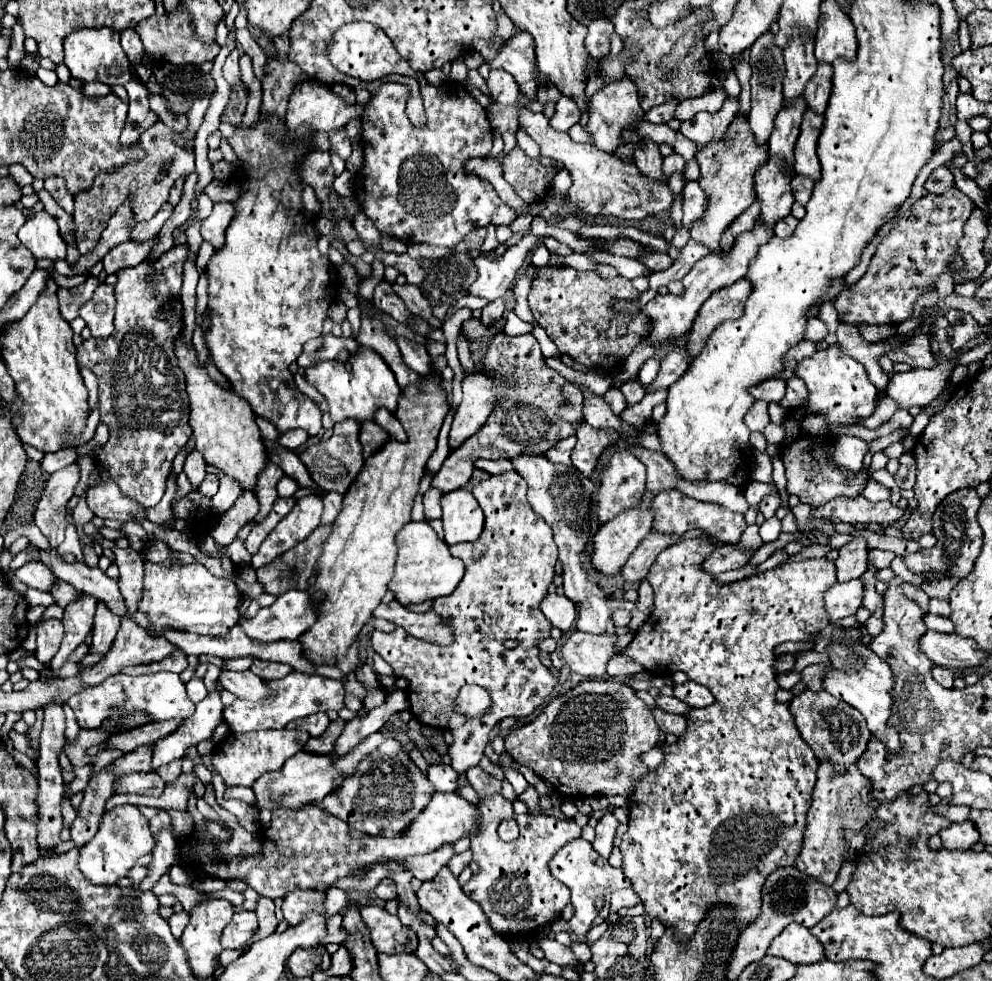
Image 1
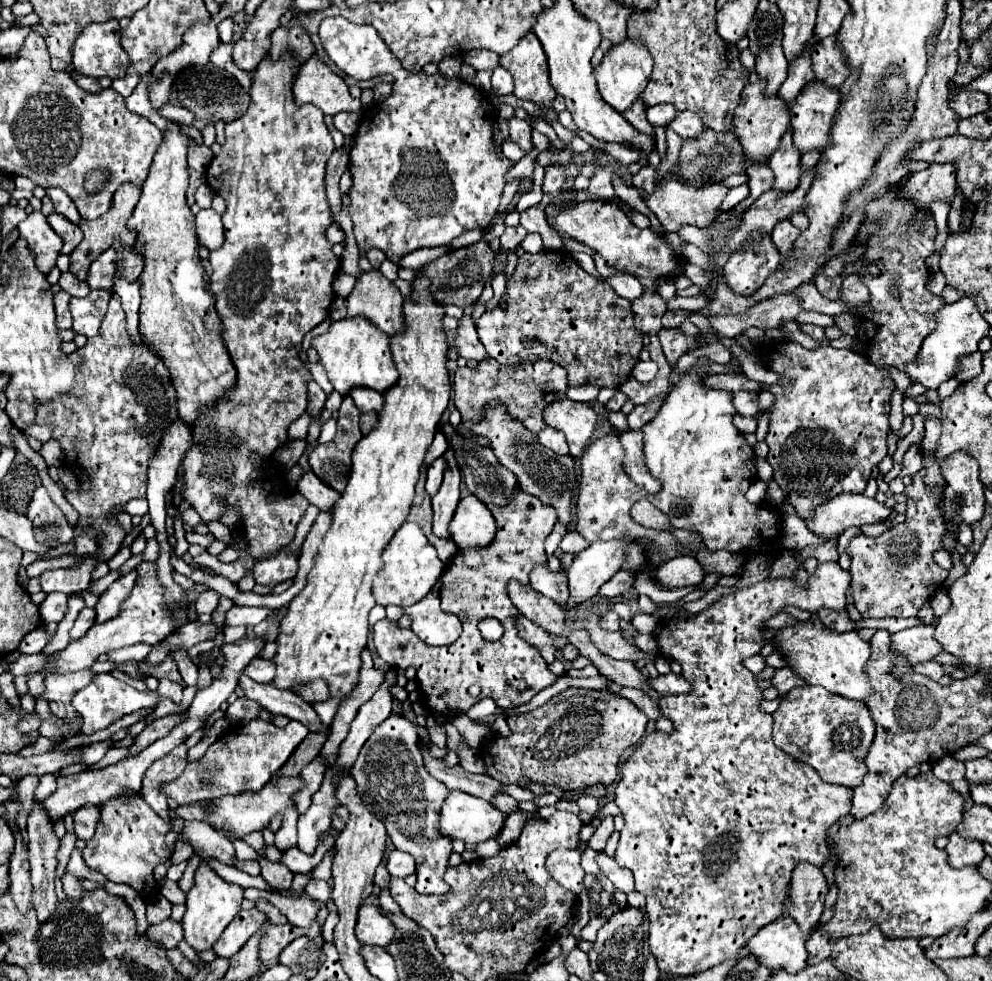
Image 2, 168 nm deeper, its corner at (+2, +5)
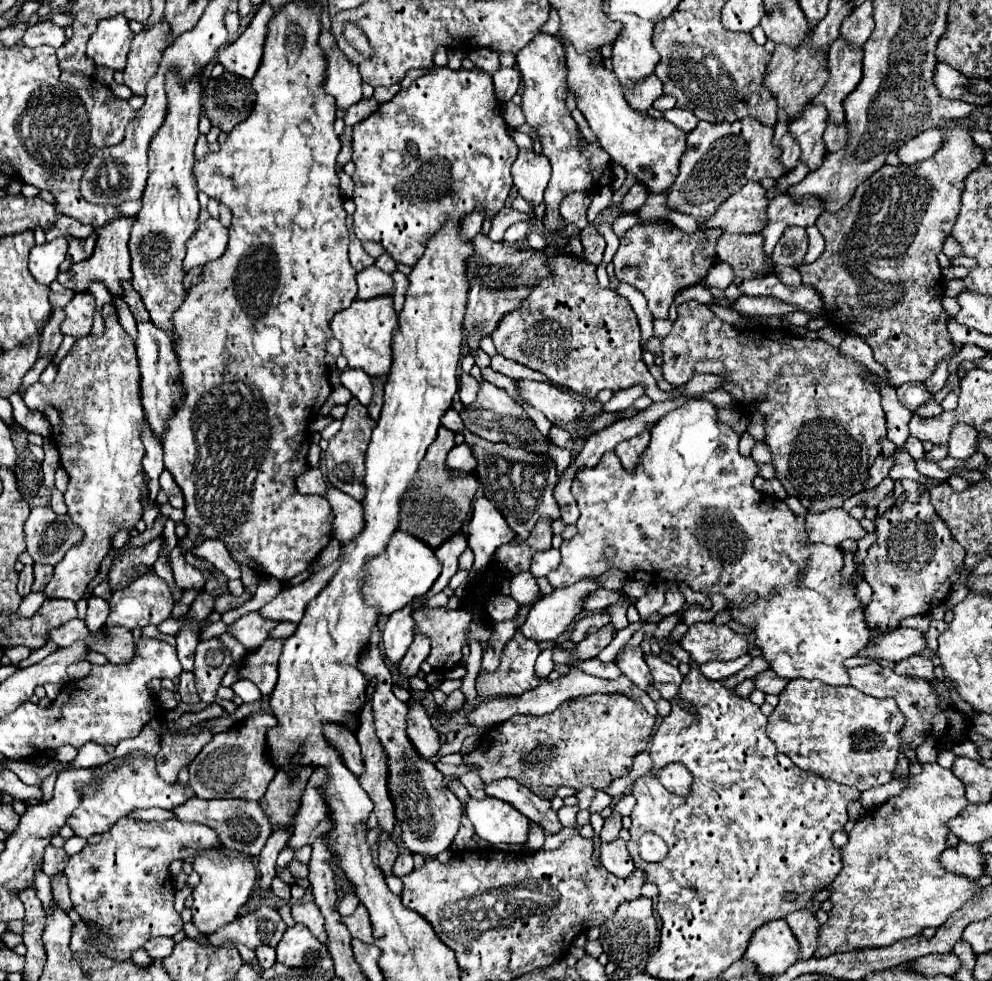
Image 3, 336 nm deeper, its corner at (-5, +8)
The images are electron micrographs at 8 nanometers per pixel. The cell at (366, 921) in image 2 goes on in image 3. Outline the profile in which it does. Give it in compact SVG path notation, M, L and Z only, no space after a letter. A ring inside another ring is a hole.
M358 905L358 909L356 909L352 915L342 917L340 921L348 927L348 933L350 933L354 939L360 939L360 941L364 941L364 943L374 943L372 923L370 923L368 911L362 909L362 905Z

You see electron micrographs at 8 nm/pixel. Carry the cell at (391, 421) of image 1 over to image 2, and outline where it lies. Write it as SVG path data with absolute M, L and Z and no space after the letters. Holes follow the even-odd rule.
M353 388L353 392L349 392L349 396L353 398L355 406L363 414L367 414L367 412L381 414L383 412L383 396L379 392L371 392L369 388Z

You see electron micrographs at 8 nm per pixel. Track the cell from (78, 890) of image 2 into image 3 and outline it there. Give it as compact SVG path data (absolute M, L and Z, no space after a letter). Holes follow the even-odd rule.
M122 817L108 833L102 835L102 841L98 845L86 845L80 853L72 855L64 873L68 877L70 899L74 903L74 909L84 919L84 923L88 923L100 933L100 937L94 939L92 945L108 959L128 961L130 955L136 949L144 947L148 939L158 935L172 937L178 931L182 931L182 919L174 909L174 889L168 889L168 879L170 879L168 867L174 859L194 857L196 853L212 847L222 847L222 845L216 839L216 833L206 825L182 823L176 819L136 821Z

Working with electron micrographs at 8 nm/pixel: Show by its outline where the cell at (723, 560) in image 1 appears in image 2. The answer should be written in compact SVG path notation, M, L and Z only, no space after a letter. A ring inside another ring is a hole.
M677 556L659 566L655 580L661 586L677 588L677 586L697 586L703 582L703 576L705 568L693 556Z

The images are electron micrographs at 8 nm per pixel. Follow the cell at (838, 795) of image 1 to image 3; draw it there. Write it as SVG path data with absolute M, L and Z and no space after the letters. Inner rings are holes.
M800 909L800 911L794 911L786 917L788 921L788 927L792 929L798 945L800 945L800 951L798 951L798 959L810 959L816 951L816 937L818 937L818 921L814 919L814 913L806 911L806 909Z

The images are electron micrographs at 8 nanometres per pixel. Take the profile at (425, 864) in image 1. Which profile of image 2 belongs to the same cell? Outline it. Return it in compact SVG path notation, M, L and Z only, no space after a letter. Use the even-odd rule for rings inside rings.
M393 850L387 858L387 870L391 876L405 878L405 876L417 872L417 864L415 864L415 858L411 854L405 854L401 850Z

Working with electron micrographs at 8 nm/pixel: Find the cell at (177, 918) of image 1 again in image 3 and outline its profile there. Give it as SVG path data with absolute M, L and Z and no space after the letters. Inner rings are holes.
M154 937L152 941L148 941L148 945L144 945L148 957L152 959L164 959L172 953L174 949L174 941L170 937Z

